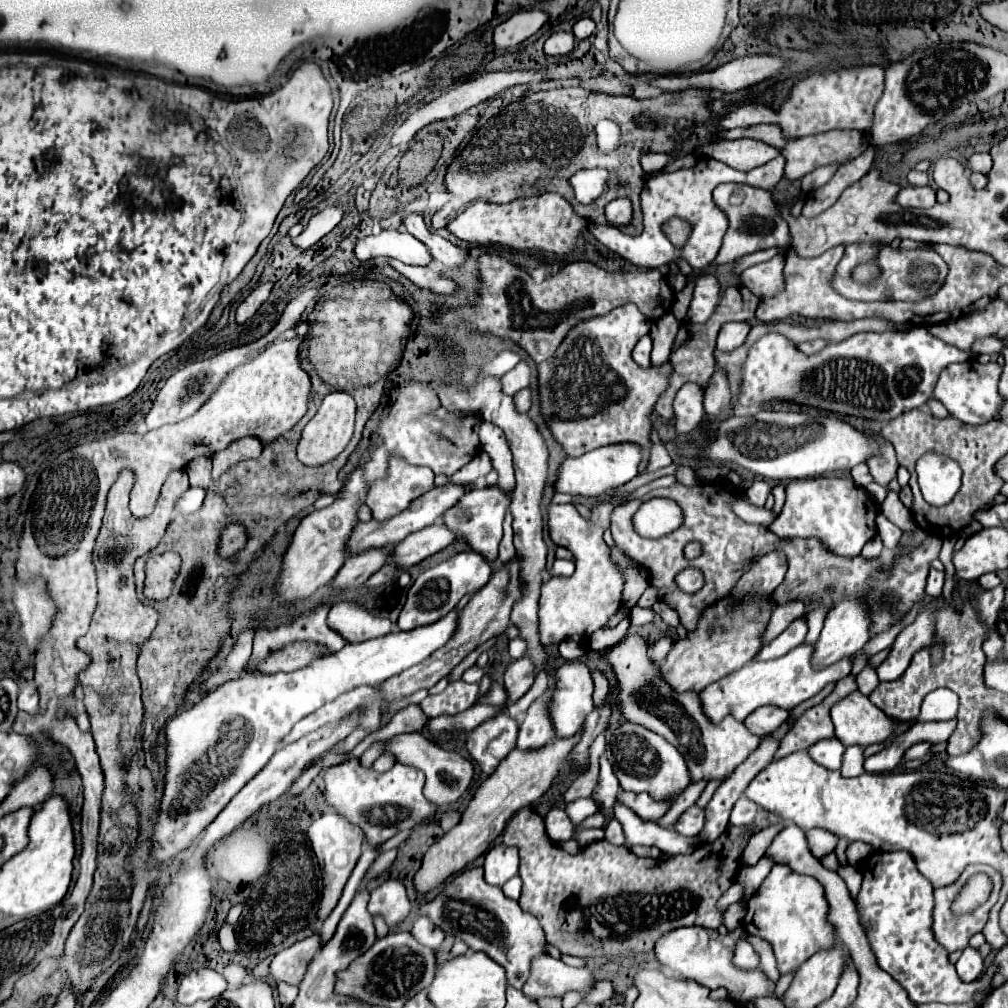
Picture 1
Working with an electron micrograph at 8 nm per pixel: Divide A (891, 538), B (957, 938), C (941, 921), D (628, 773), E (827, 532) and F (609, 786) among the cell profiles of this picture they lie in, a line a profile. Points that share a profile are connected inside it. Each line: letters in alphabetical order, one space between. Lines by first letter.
A
B C
D
E
F

